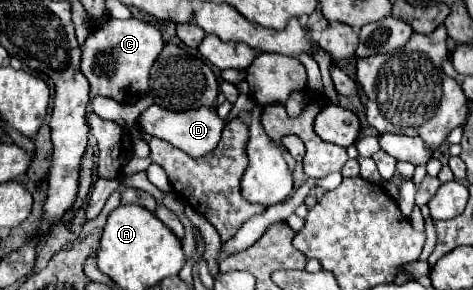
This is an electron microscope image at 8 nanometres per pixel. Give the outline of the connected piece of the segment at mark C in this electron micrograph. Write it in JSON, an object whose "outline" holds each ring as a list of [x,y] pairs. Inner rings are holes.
{"outline":[[[110,18],[106,24],[96,26],[82,44],[82,62],[80,62],[80,70],[90,82],[90,98],[106,96],[116,102],[132,102],[140,94],[146,94],[150,68],[156,62],[158,54],[162,52],[162,46],[164,42],[160,30],[136,18],[128,18],[128,20]],[[100,56],[106,56],[110,62],[114,60],[114,64],[98,66]]]}

